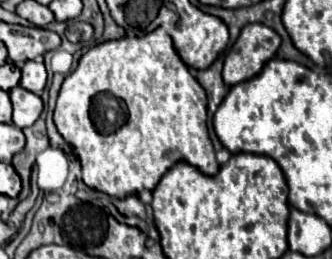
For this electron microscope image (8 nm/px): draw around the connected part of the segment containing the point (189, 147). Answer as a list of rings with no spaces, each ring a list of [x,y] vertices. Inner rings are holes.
[[[160,27],[144,37],[122,37],[88,49],[80,57],[78,67],[64,79],[60,87],[54,109],[54,123],[58,133],[72,145],[82,165],[82,181],[90,189],[124,199],[128,195],[138,195],[144,189],[152,191],[160,177],[180,161],[196,167],[204,175],[218,173],[220,165],[214,157],[214,147],[206,127],[206,103],[206,91],[190,75],[188,67],[174,51],[170,35]]]

